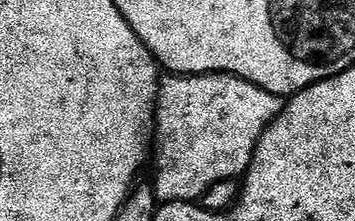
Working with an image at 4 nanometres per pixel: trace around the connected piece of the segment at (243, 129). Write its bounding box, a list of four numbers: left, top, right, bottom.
[153,74,284,205]

